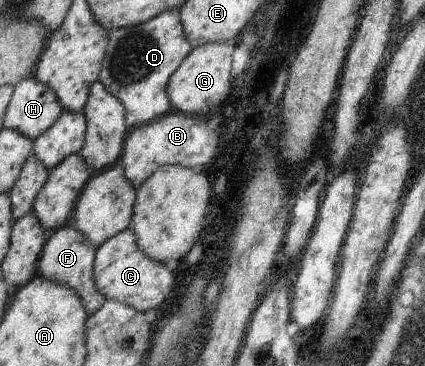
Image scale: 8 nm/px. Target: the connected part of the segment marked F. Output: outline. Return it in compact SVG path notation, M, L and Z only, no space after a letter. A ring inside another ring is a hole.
M64 227L53 232L51 239L43 250L43 257L39 260L40 275L51 279L53 282L73 288L83 300L87 313L91 316L97 313L108 300L101 293L95 279L96 255L97 249L81 229Z

